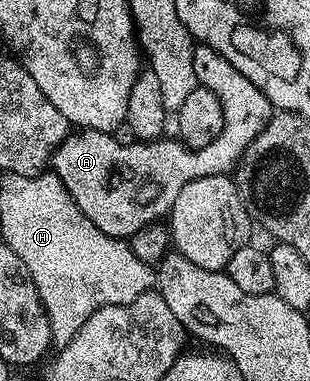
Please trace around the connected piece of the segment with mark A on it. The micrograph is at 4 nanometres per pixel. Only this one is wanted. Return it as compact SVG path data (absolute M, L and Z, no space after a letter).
M205 45L194 48L193 68L195 81L199 87L207 87L216 93L216 101L224 109L224 125L220 137L212 145L197 149L182 149L178 159L154 159L155 144L137 141L130 145L120 145L113 134L105 131L75 130L54 150L53 174L58 175L76 205L104 233L113 239L129 240L138 230L153 224L154 179L170 197L180 193L188 181L213 175L230 175L242 161L242 154L248 145L268 125L272 108L268 97L259 87L252 85L236 65L231 65L225 57L220 57L216 49Z

